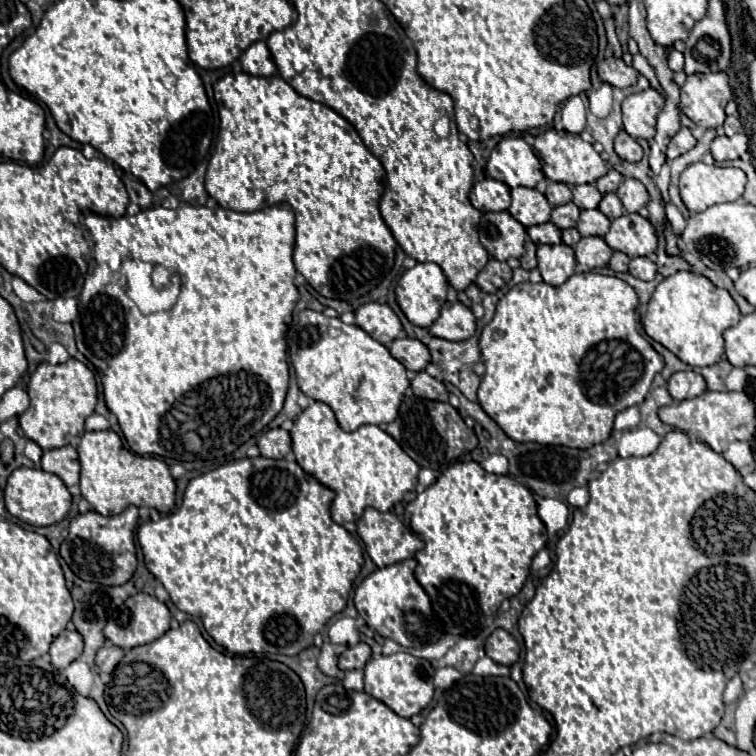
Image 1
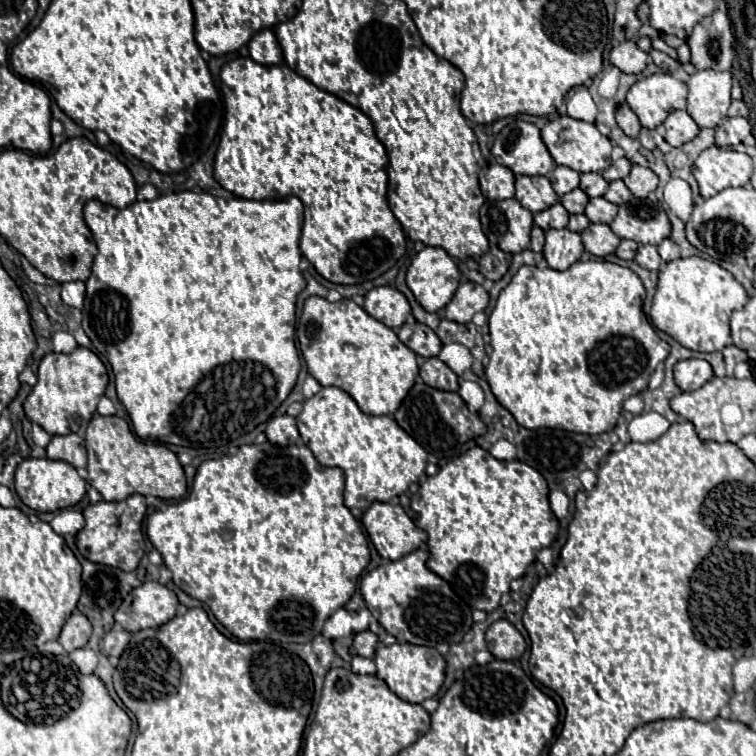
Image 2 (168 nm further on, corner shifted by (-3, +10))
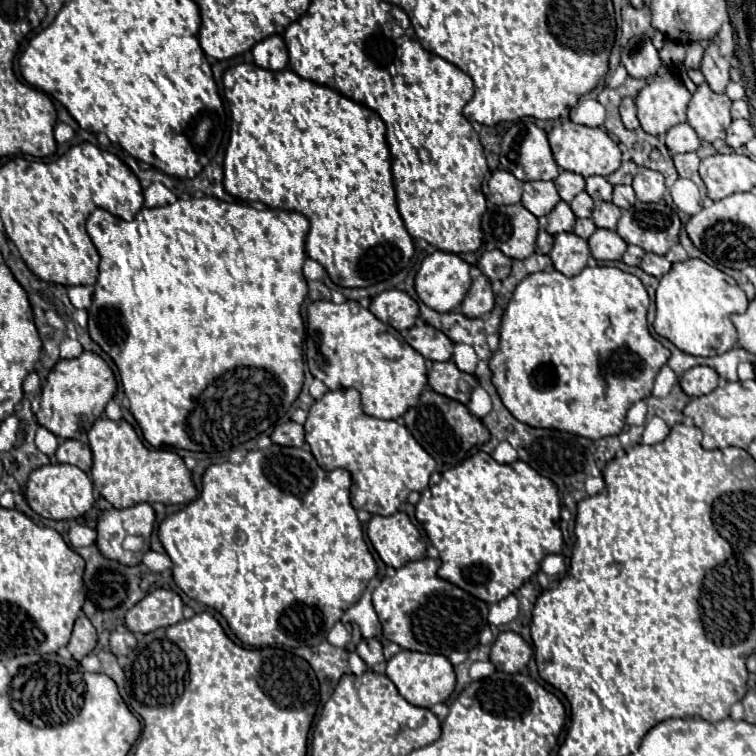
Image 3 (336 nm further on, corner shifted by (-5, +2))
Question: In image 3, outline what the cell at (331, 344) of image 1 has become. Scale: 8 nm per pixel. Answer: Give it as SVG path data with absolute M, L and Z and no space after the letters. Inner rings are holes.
M312 302L306 308L306 362L310 374L322 380L330 390L354 388L362 396L362 410L368 416L396 420L408 408L416 406L426 386L426 362L406 344L398 330L380 322L358 302L344 304Z

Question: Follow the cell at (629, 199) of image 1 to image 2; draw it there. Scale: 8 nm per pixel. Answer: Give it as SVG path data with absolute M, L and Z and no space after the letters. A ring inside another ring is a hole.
M634 164L630 174L624 178L624 184L628 186L628 190L636 196L636 198L646 198L650 192L656 190L658 186L658 176L644 166Z

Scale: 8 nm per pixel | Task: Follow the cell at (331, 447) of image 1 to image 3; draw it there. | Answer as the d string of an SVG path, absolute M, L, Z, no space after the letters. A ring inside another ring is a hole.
M356 390L326 392L312 404L304 430L310 452L322 470L344 468L352 474L350 500L356 510L382 516L394 514L412 490L422 492L428 488L430 474L436 468L434 458L412 438L404 424L366 416Z

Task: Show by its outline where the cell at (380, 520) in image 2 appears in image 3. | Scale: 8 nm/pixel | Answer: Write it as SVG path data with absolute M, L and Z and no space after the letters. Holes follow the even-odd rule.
M406 512L372 516L368 522L368 538L382 562L392 568L402 568L426 556L426 542Z

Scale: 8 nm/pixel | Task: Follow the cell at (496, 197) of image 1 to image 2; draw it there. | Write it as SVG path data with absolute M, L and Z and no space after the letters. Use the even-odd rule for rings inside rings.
M492 164L480 176L480 188L488 200L506 200L514 196L514 172L506 166Z

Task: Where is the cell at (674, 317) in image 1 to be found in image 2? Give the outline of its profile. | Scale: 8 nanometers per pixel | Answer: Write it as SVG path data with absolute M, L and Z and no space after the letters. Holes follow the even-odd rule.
M700 256L678 258L668 262L658 276L650 318L658 330L666 332L682 346L698 352L716 352L732 344L728 320L736 308L746 304L746 300L748 294L742 284L716 262Z

